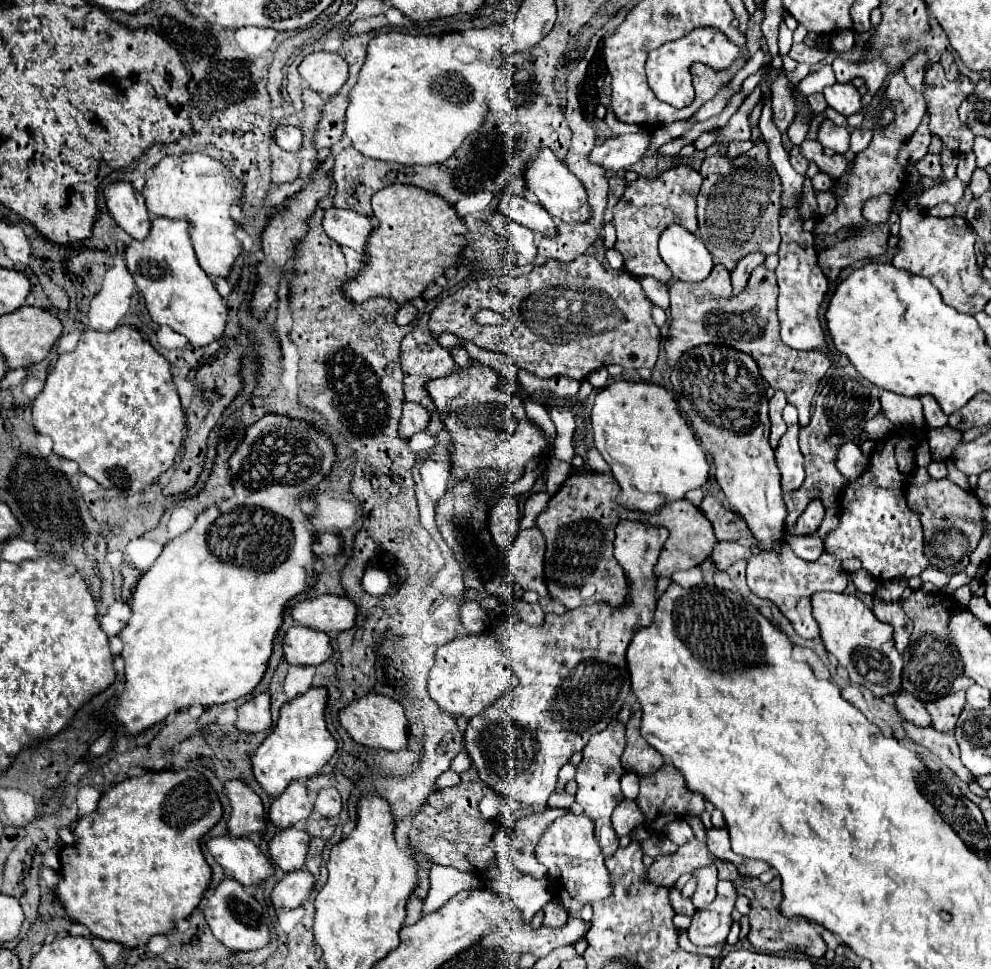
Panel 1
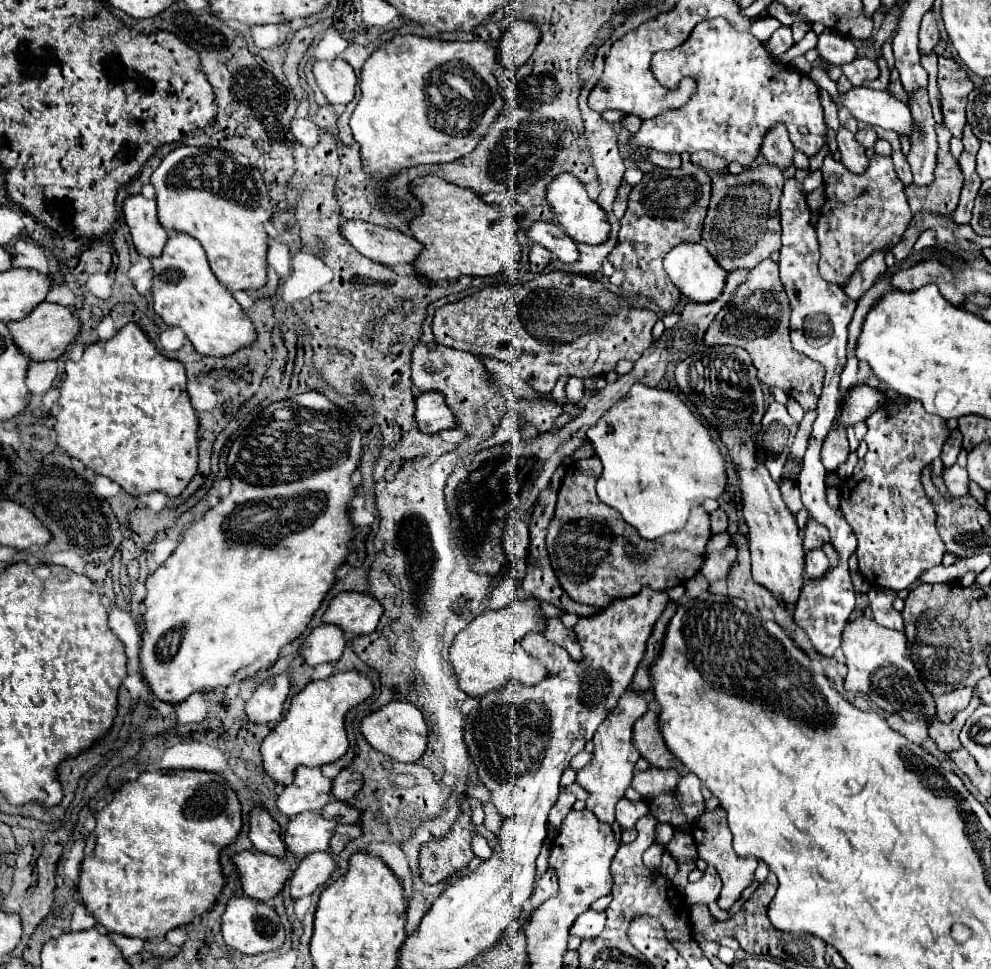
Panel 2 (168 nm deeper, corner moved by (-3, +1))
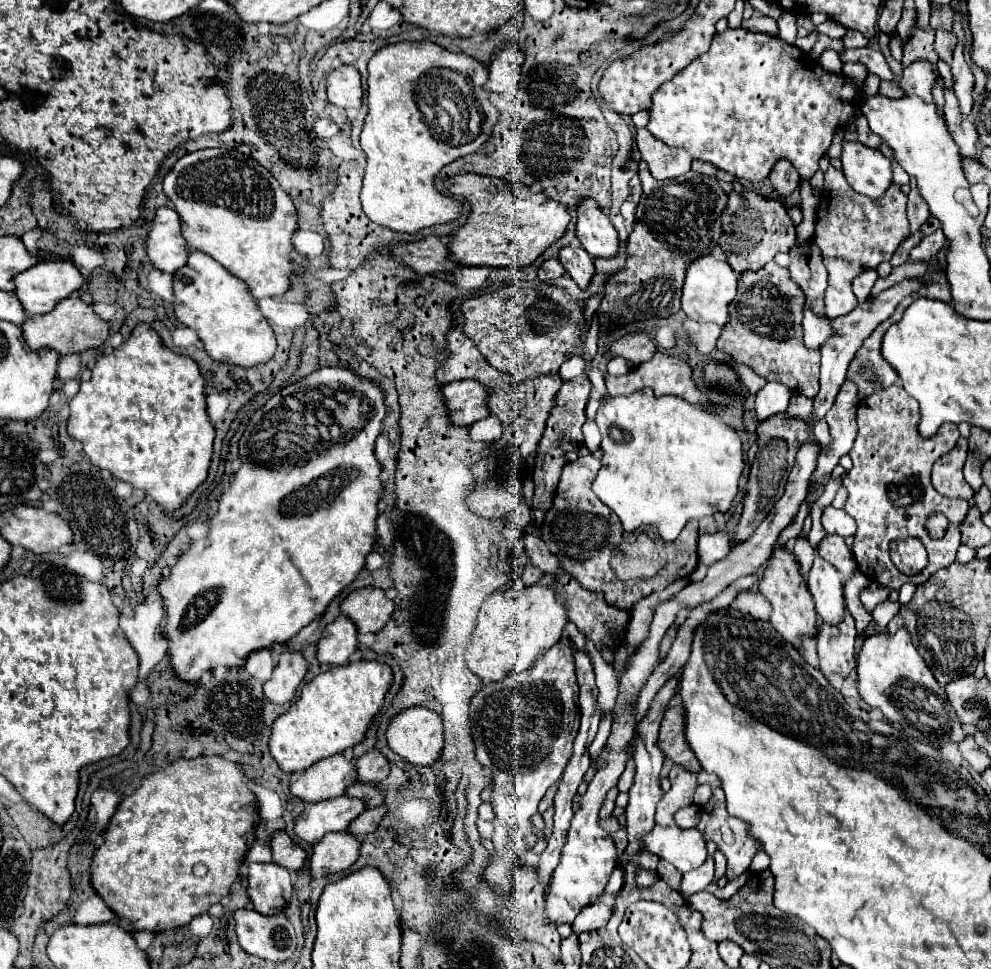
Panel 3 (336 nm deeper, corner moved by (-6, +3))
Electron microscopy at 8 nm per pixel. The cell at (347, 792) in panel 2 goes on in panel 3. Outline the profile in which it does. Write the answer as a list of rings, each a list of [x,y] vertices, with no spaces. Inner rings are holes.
[[[371,750],[355,760],[355,770],[357,770],[357,782],[379,784],[389,774],[389,762],[377,750]]]

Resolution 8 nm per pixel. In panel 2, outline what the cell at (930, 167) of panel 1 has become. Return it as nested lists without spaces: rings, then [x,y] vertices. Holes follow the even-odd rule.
[[[936,124],[938,134],[938,166],[936,166],[936,178],[930,186],[918,188],[908,186],[906,196],[910,202],[910,210],[916,212],[930,212],[930,214],[944,214],[950,216],[954,208],[958,206],[960,188],[964,182],[964,174],[960,170],[958,160],[950,154],[950,138],[952,134],[944,124]]]

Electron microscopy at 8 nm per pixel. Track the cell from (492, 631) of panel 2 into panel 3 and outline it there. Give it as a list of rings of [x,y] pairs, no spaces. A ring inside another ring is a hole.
[[[533,584],[523,590],[511,588],[495,592],[479,610],[477,626],[465,650],[465,664],[483,682],[499,682],[513,668],[515,672],[523,672],[559,642],[565,622],[565,608],[555,600],[555,590],[551,586]]]

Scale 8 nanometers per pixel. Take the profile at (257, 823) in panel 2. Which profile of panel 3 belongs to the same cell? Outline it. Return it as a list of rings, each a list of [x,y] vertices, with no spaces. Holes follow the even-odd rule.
[[[279,830],[279,832],[273,832],[271,834],[271,840],[269,840],[269,846],[271,846],[271,852],[273,852],[273,862],[291,870],[291,872],[297,872],[303,862],[305,862],[305,850],[295,844],[287,832]]]

